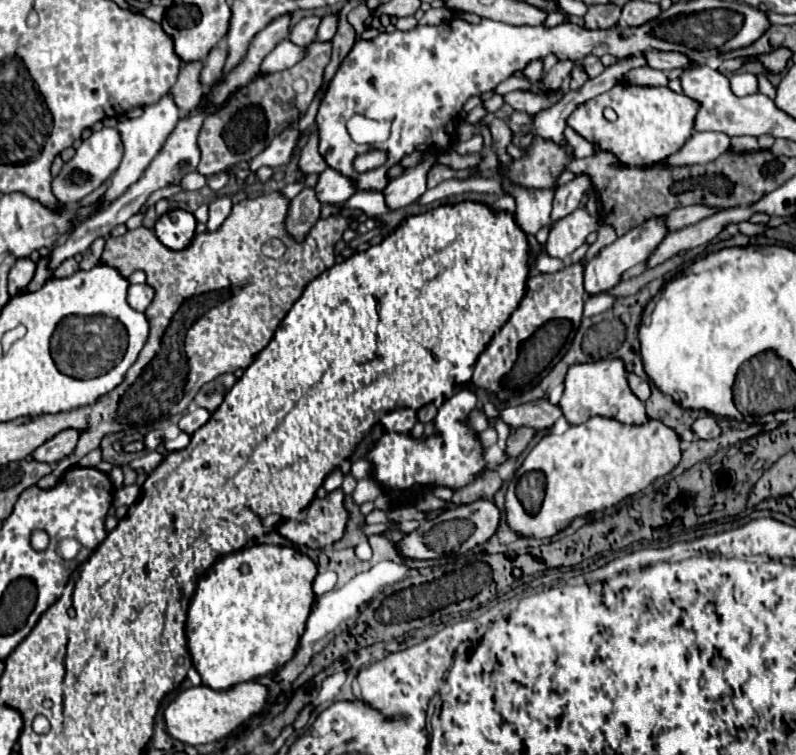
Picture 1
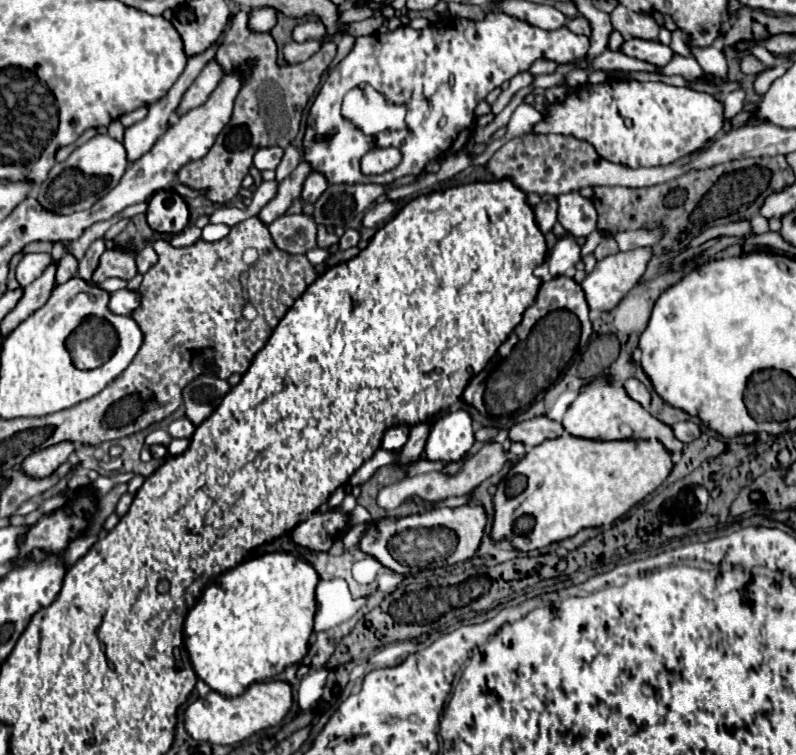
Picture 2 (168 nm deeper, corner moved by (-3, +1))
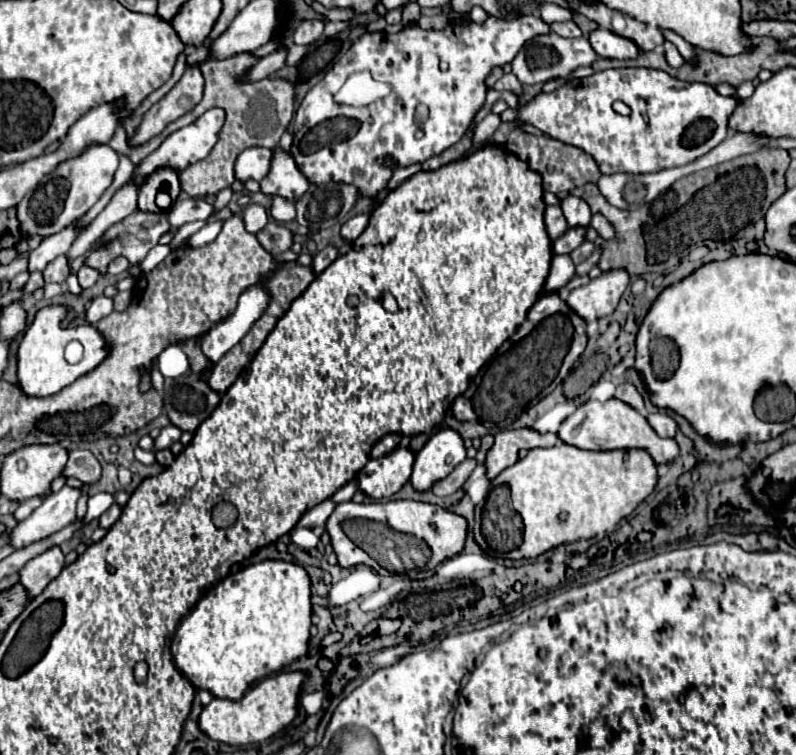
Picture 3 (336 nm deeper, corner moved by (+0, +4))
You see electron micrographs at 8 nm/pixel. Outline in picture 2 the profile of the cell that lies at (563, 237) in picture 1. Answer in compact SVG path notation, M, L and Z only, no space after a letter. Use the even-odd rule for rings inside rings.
M566 234L564 238L560 238L556 242L552 256L548 260L548 268L550 268L552 278L568 274L576 266L578 260L580 260L580 246L576 244L576 238L572 234Z

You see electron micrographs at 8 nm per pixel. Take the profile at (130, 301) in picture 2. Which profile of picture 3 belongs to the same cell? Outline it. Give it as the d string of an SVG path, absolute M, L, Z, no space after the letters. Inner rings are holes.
M99 295L89 305L85 317L87 317L87 323L95 325L99 319L105 319L109 313L113 313L113 299L111 297L105 297L105 295Z

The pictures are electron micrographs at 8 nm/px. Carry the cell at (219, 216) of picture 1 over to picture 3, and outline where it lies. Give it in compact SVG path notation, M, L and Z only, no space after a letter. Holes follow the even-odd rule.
M209 219L209 221L205 223L205 227L201 227L195 235L191 235L189 245L191 245L191 247L203 247L203 245L211 243L211 241L221 233L221 225L223 225L223 221L219 221L219 219Z

